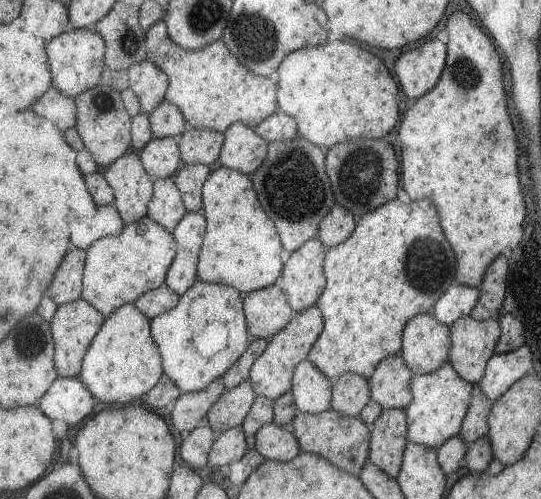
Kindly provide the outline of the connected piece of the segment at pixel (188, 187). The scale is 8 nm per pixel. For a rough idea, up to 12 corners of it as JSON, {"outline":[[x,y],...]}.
{"outline":[[186,164],[174,177],[185,212],[202,209],[213,166]]}

